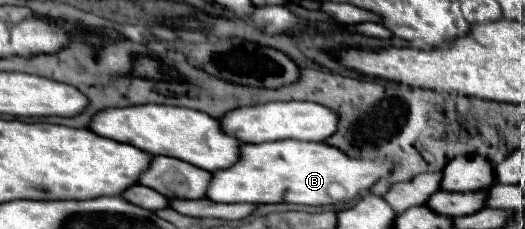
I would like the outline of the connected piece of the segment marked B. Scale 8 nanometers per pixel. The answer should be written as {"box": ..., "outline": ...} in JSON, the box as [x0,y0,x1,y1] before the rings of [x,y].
{"box":[207,140,391,206],"outline":[[[279,140],[267,144],[243,144],[241,160],[227,168],[213,172],[207,198],[213,202],[251,202],[251,204],[307,204],[307,206],[325,206],[325,204],[343,204],[351,202],[365,190],[369,190],[377,180],[385,178],[391,172],[391,160],[355,160],[339,148],[331,148],[325,142],[299,142],[299,140]]]}

